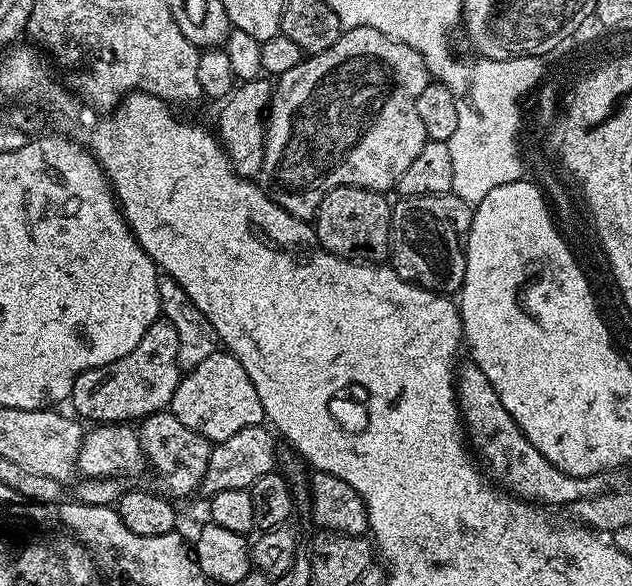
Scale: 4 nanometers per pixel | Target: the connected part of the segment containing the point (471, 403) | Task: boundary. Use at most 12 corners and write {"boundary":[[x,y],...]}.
{"boundary":[[477,364],[460,365],[468,443],[504,491],[572,506],[606,491],[601,476],[547,462],[503,410]]}

